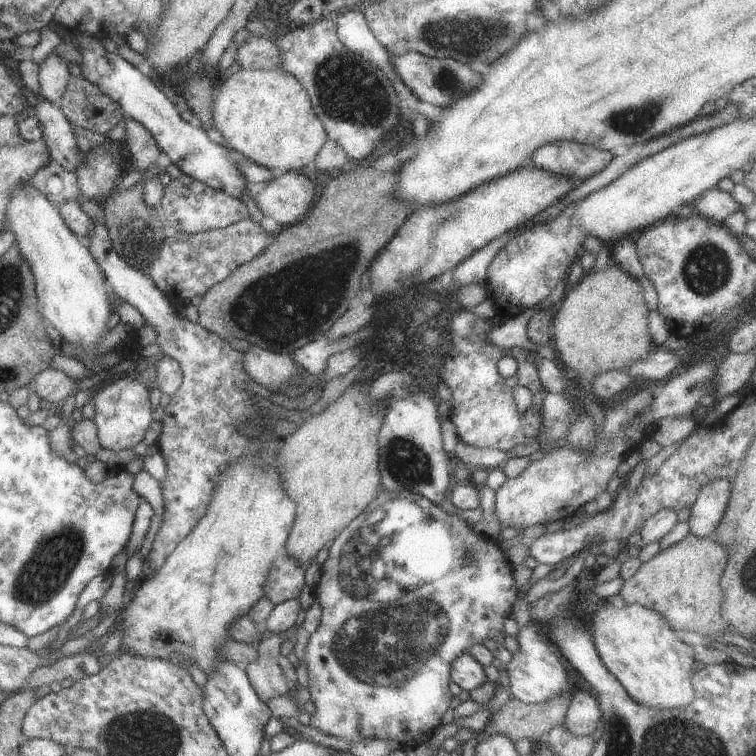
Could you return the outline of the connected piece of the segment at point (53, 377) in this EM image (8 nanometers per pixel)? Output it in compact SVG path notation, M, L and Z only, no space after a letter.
M47 369L33 376L29 384L33 386L30 392L35 393L39 400L47 400L47 402L60 405L67 396L74 394L79 380L69 378L61 370Z

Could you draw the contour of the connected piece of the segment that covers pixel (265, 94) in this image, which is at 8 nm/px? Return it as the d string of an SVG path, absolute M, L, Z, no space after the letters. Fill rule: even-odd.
M240 69L225 78L210 102L210 124L226 147L276 173L311 162L326 139L307 93L296 78L281 69Z

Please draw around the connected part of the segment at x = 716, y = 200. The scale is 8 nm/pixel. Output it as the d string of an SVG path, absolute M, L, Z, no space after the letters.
M715 187L705 190L690 206L693 213L720 224L725 218L743 208L735 202L730 193Z

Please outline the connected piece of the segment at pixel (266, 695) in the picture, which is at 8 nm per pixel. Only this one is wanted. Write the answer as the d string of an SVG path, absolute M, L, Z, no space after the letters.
M285 632L271 633L255 645L255 660L242 667L251 688L262 701L287 692L286 674L277 665L279 646L287 639Z

